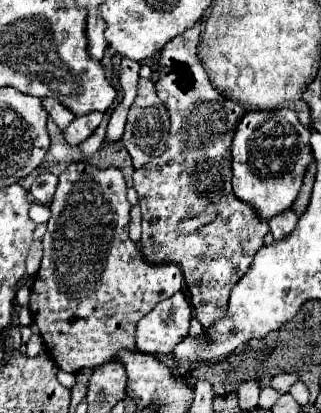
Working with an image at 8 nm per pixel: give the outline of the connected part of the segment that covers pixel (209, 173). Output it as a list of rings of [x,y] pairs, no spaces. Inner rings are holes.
[[[196,21],[160,51],[158,81],[154,87],[170,115],[170,137],[164,155],[152,157],[134,171],[134,189],[138,191],[142,209],[140,251],[144,259],[150,265],[174,263],[182,269],[194,317],[204,327],[210,327],[226,313],[232,285],[246,273],[270,229],[268,223],[260,221],[252,207],[238,201],[232,191],[230,143],[246,111],[210,85],[196,53],[200,23],[202,21]],[[208,207],[216,209],[214,221],[202,225],[190,237],[176,235],[178,219],[202,215]]]

